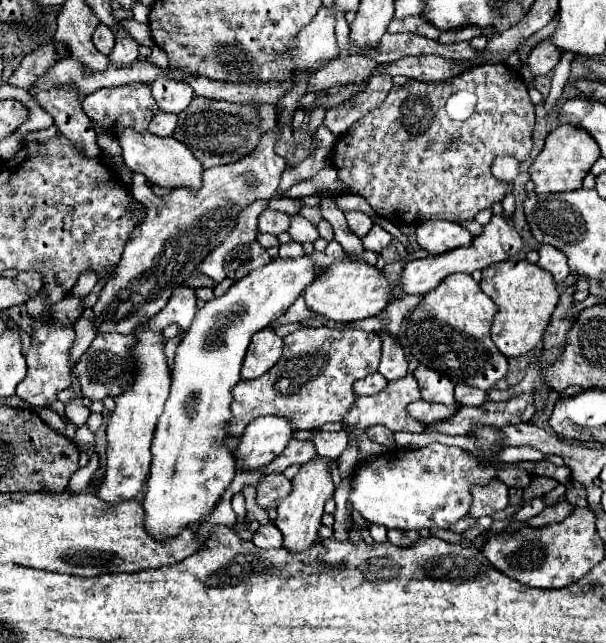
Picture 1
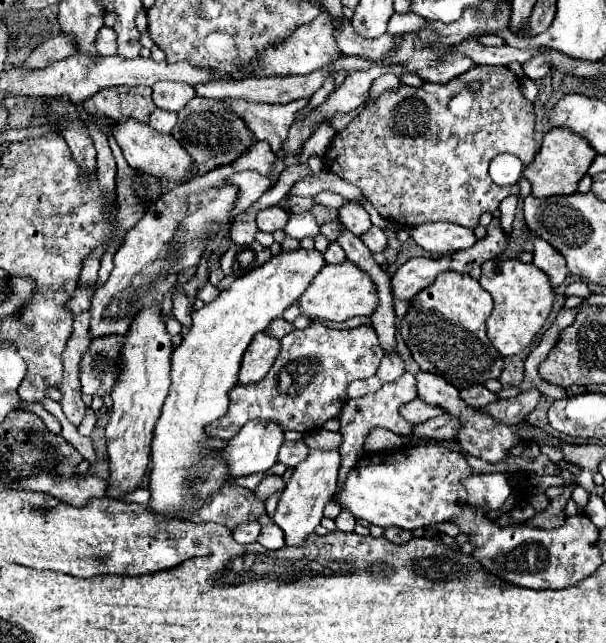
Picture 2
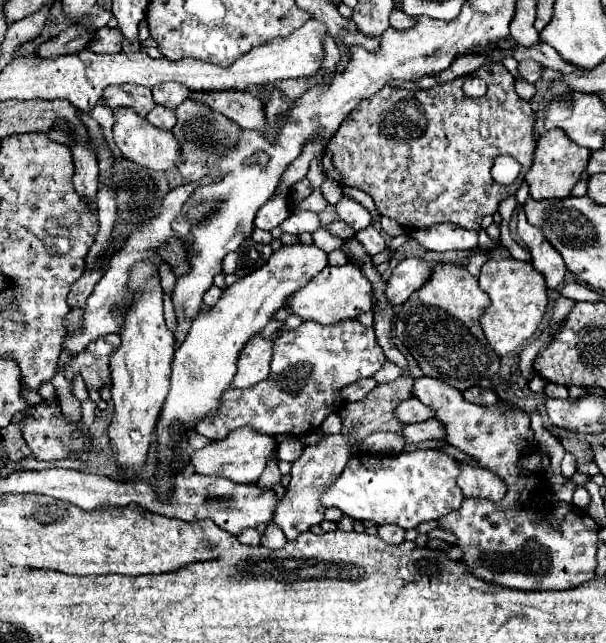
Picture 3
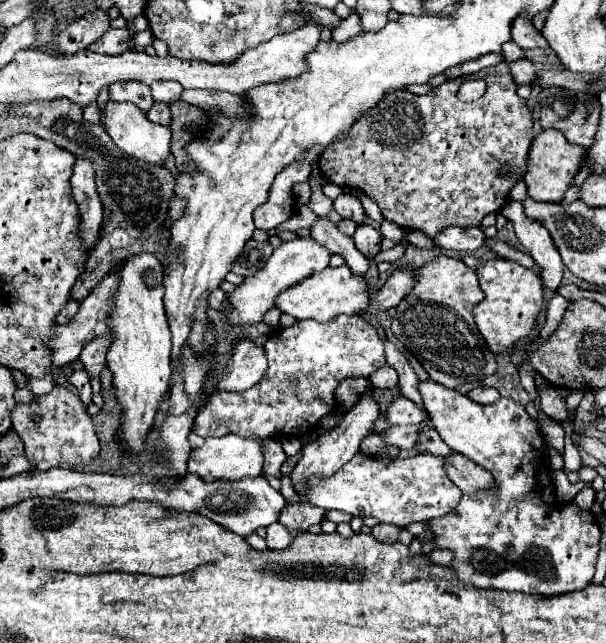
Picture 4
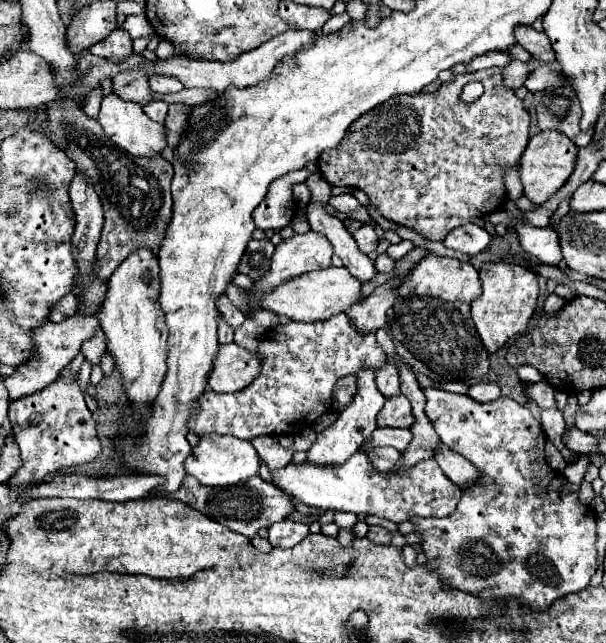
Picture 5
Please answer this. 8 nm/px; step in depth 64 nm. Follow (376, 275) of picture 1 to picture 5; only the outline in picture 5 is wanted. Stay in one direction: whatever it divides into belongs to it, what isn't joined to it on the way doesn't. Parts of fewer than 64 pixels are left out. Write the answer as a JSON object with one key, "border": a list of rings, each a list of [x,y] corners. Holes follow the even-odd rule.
{"border":[[[330,266],[312,274],[302,274],[300,278],[290,278],[288,282],[282,282],[280,286],[276,286],[276,290],[260,294],[258,302],[262,310],[274,312],[278,316],[282,314],[298,322],[316,322],[316,320],[328,320],[330,316],[344,312],[360,298],[362,298],[360,280],[354,278],[344,266],[342,268]]]}

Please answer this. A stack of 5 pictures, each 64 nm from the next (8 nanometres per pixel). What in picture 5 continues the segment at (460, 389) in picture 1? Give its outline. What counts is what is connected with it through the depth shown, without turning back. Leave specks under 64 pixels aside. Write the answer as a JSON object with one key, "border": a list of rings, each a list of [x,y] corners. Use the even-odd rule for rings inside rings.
{"border":[[[478,382],[478,384],[470,386],[468,396],[478,402],[490,402],[500,396],[500,386],[496,382]]]}

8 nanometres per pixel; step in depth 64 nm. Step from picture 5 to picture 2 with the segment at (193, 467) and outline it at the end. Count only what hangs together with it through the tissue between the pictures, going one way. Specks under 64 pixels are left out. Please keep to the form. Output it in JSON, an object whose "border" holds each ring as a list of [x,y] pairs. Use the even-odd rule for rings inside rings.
{"border":[[[254,420],[242,426],[228,446],[218,450],[218,456],[224,458],[230,478],[236,480],[240,476],[270,470],[278,460],[282,442],[280,426]]]}

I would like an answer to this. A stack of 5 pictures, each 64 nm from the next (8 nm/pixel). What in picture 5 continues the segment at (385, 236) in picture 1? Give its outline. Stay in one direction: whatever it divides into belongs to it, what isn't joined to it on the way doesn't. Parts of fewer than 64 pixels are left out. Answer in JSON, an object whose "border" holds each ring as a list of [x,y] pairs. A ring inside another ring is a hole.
{"border":[[[364,224],[362,228],[358,228],[354,234],[352,234],[358,242],[358,248],[368,254],[368,252],[374,252],[378,248],[378,236],[374,232],[374,226],[372,224]]]}

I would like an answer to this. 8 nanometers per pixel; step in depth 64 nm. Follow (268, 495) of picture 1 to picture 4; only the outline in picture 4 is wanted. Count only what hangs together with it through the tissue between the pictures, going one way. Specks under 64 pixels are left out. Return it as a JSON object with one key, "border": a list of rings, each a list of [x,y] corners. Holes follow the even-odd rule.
{"border":[[[264,438],[264,474],[266,476],[280,476],[282,464],[288,460],[282,444],[272,438]]]}

